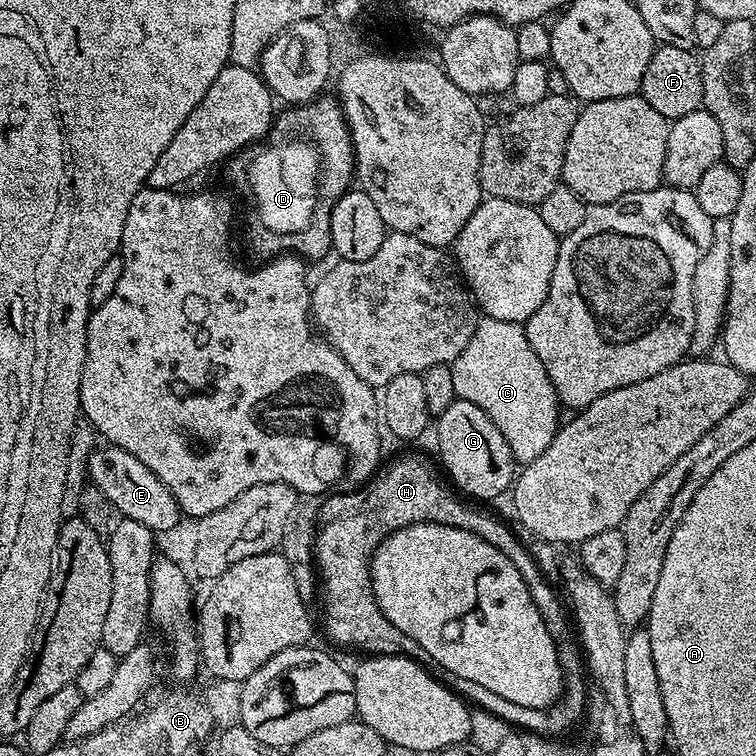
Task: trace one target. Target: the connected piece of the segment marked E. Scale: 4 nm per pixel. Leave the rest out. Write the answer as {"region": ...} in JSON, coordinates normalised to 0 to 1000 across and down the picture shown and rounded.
{"region":[[[147,590],[128,591],[118,603],[114,630],[120,644],[135,648],[135,653],[146,659],[149,673],[163,687],[188,690],[188,696],[193,696],[202,706],[222,704],[241,688],[235,664],[230,653],[225,653],[220,638],[214,638],[204,622],[188,616],[177,601],[167,601],[167,595]]]}

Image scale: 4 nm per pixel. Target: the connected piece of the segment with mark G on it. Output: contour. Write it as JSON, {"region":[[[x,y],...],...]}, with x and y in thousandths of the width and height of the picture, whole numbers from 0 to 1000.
{"region":[[[606,526],[591,542],[585,542],[575,557],[574,571],[575,566],[577,587],[582,591],[581,612],[591,634],[615,657],[631,656],[635,661],[651,661],[667,649],[668,655],[679,644],[680,631],[685,624],[684,611],[669,579],[664,579],[664,569],[659,569],[653,558],[648,558],[643,542],[627,537],[627,532]]]}

